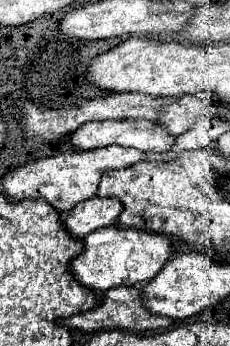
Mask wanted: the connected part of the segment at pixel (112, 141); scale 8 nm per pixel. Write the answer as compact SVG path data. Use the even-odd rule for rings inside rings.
M136 119L136 121L90 121L80 125L72 135L74 149L94 149L94 147L136 147L140 151L162 153L168 149L176 137L164 133L160 125L152 125L152 121Z

